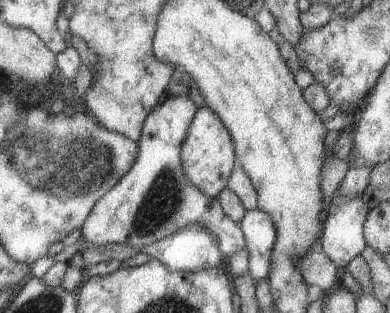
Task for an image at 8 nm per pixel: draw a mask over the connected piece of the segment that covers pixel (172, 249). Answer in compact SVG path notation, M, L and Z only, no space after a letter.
M185 225L179 231L175 231L173 235L163 237L155 243L141 246L138 251L147 253L150 258L157 259L171 271L205 271L205 269L219 266L221 258L224 257L224 254L217 247L217 239L207 229L203 229L199 225Z

